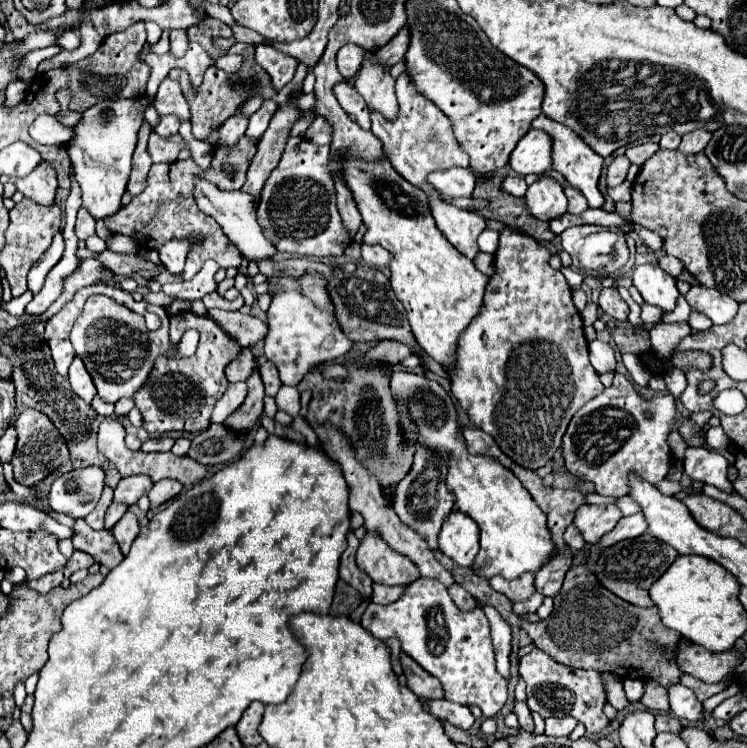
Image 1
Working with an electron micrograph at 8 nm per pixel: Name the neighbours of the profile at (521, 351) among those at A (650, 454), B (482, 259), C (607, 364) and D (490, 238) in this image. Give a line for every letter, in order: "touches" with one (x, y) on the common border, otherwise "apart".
A: touches (575, 414)
B: touches (494, 265)
C: touches (591, 362)
D: touches (497, 244)

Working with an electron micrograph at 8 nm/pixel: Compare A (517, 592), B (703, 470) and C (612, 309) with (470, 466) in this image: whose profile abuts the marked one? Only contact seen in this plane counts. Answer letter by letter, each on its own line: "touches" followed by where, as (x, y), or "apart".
A: touches (511, 579)
B: apart
C: apart

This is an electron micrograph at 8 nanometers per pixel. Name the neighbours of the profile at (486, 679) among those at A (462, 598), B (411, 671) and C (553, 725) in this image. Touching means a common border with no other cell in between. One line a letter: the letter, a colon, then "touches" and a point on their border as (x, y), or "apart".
A: touches (456, 605)
B: touches (425, 671)
C: apart

